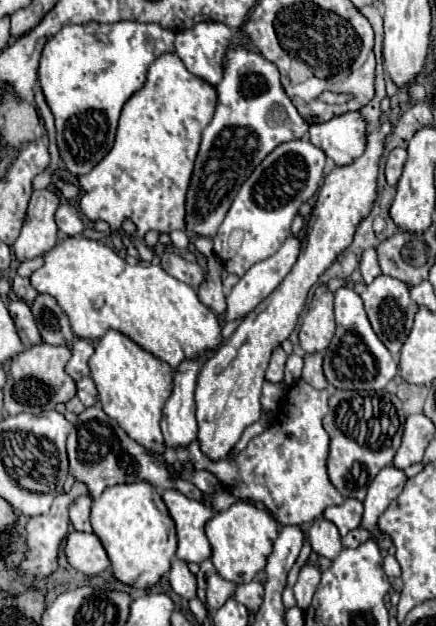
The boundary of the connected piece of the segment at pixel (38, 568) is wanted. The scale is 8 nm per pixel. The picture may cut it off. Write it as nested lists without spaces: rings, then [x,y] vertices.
[[[75,482],[71,486],[69,492],[61,492],[55,500],[53,500],[53,506],[47,514],[39,516],[39,518],[29,518],[27,526],[25,526],[25,536],[27,536],[27,558],[17,566],[17,570],[29,574],[29,576],[35,576],[35,578],[47,578],[49,574],[57,572],[59,570],[59,560],[57,560],[57,554],[59,554],[59,548],[63,544],[63,540],[67,538],[69,534],[69,504],[79,498],[79,496],[85,496],[89,494],[87,490],[87,484],[85,482]]]

